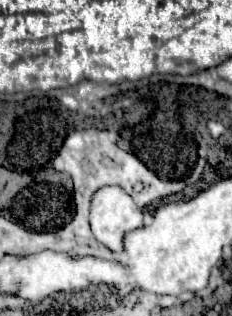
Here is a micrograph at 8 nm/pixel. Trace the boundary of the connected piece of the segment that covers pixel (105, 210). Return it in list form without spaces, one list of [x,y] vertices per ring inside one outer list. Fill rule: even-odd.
[[[103,186],[91,198],[89,222],[101,244],[123,254],[123,234],[143,226],[143,214],[121,186]]]

